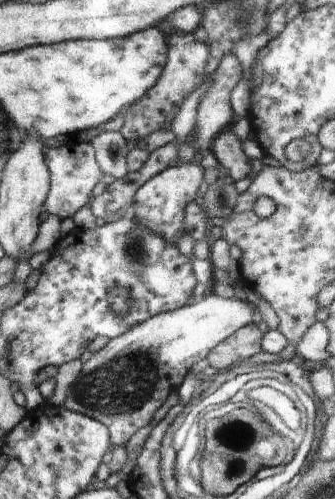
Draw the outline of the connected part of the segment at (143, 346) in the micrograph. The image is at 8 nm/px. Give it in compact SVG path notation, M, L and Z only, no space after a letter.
M216 293L191 300L184 307L149 317L121 336L112 338L103 349L95 351L83 363L76 382L67 389L64 406L105 425L109 429L112 449L115 449L118 445L126 444L136 431L149 424L157 409L172 392L177 391L196 362L206 359L213 347L255 321L258 321L258 313L252 304L238 298L225 298Z

